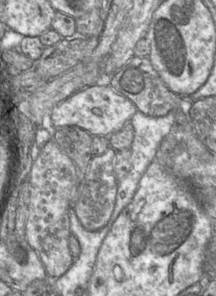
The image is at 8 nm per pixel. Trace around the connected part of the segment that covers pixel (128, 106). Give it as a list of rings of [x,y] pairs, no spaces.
[[[98,82],[81,89],[51,110],[51,121],[55,128],[78,126],[93,136],[106,136],[120,131],[138,111],[131,100],[117,93],[107,82]]]

